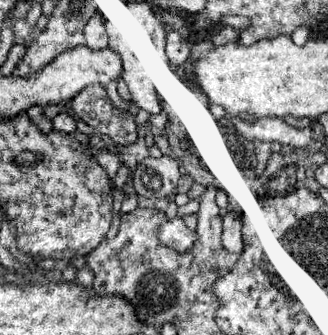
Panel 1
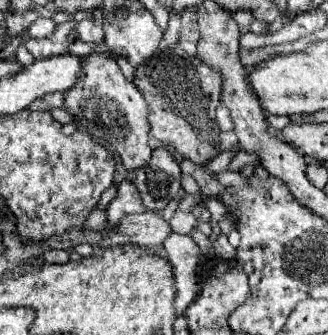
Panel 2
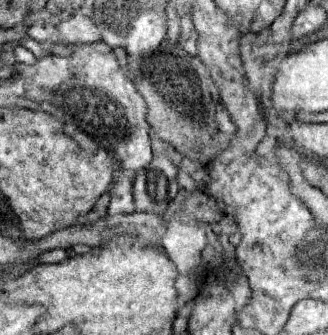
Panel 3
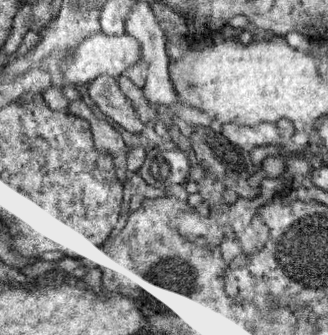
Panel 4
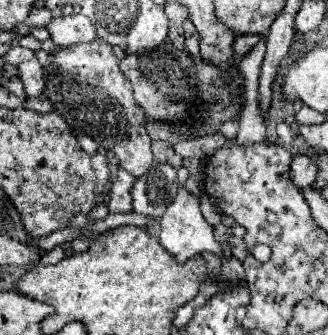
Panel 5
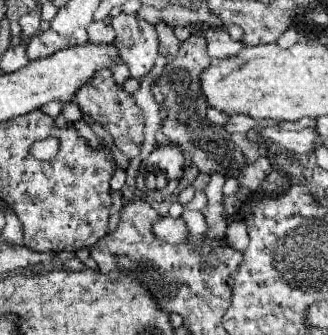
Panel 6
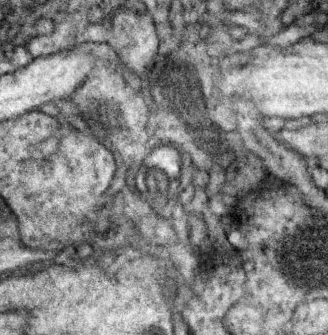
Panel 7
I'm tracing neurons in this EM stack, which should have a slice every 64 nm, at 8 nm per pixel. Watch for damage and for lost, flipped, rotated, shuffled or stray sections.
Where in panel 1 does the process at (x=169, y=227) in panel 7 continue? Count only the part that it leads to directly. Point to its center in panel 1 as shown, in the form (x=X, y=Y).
(x=174, y=233)

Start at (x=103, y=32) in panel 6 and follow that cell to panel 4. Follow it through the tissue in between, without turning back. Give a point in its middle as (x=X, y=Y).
(x=114, y=16)

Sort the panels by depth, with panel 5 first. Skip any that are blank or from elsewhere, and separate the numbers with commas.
5, 3, 2, 7, 6, 1, 4

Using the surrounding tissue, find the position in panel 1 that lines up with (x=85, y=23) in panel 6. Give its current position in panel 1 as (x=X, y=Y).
(x=80, y=26)

